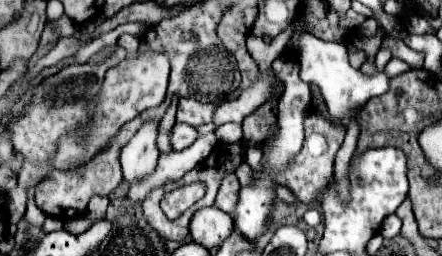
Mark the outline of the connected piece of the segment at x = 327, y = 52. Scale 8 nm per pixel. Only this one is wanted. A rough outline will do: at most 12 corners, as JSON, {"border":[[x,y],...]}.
{"border":[[308,31],[299,77],[316,83],[334,121],[390,89],[386,73],[364,75],[348,49]]}

